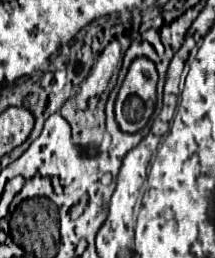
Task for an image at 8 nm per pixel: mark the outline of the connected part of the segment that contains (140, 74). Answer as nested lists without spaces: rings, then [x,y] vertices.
[[[147,57],[135,59],[115,101],[115,117],[121,131],[137,133],[149,123],[155,111],[155,85],[157,71],[153,61]]]

